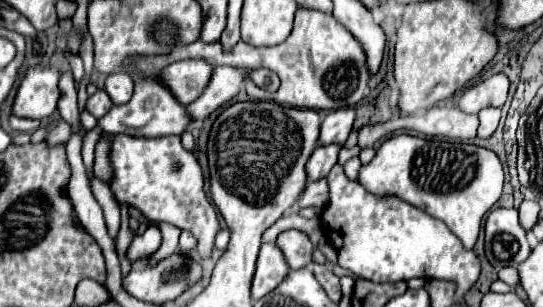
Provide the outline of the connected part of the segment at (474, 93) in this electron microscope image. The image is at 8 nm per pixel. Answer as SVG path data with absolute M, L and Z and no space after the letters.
M495 74L471 88L467 88L459 100L459 108L467 114L477 114L487 106L503 106L509 92L509 78Z

